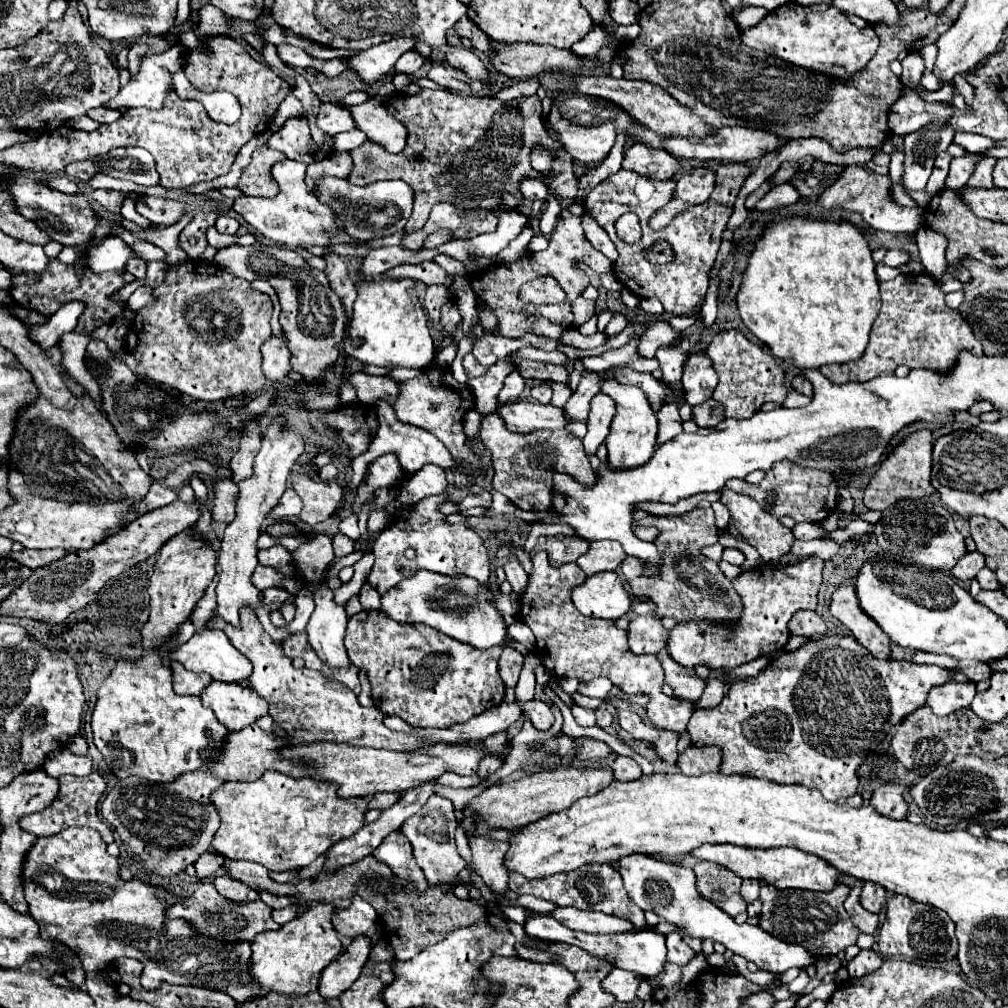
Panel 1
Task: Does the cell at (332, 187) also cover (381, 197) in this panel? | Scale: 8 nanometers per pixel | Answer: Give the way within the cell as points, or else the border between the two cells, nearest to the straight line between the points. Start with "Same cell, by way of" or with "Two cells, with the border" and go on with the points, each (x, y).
Same cell, by way of (356, 194)

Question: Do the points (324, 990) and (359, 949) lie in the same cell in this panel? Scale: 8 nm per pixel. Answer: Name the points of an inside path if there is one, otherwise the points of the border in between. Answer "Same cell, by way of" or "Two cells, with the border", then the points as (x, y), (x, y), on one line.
Same cell, by way of (357, 964)

